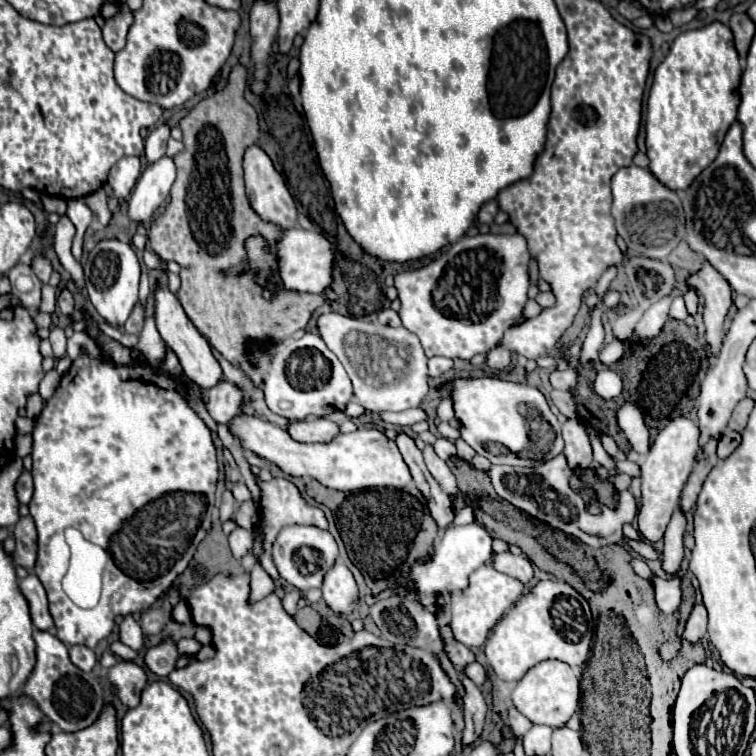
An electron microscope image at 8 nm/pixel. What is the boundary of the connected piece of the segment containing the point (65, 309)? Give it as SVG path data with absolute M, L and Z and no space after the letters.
M62 289L62 293L58 295L58 309L64 313L64 315L72 315L74 313L74 297L70 291Z

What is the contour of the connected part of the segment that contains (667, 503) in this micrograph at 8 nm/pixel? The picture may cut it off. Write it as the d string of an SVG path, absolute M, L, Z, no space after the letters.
M676 417L654 439L646 461L642 463L642 507L638 511L638 531L648 541L662 539L670 515L678 507L680 493L696 465L698 455L698 425L688 417Z

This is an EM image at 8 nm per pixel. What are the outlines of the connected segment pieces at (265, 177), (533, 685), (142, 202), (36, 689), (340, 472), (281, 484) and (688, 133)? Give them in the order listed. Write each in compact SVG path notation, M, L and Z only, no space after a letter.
M250 147L244 155L244 179L246 179L246 195L248 201L252 205L252 209L264 219L270 221L274 225L278 225L280 229L292 229L296 225L296 203L290 195L290 191L284 185L282 175L274 169L270 157L258 147Z
M542 661L518 681L512 691L512 703L536 725L548 725L552 729L564 727L580 709L580 673L562 661Z
M164 155L154 165L148 165L136 187L132 189L130 201L128 201L128 215L132 221L146 223L152 213L162 205L162 201L170 195L170 189L174 185L176 177L176 165L174 159Z
M34 631L36 641L36 667L24 683L24 693L32 697L44 715L62 731L74 733L90 727L104 711L104 691L94 673L84 673L68 659L66 645L52 633Z
M242 413L240 417L234 417L230 429L238 437L238 443L244 449L258 453L260 457L278 465L288 475L294 477L308 475L330 489L338 489L338 491L358 491L366 487L402 489L412 483L410 469L404 463L396 443L386 439L384 433L374 428L360 428L346 435L338 435L334 437L334 441L328 443L298 443L288 435L288 431L268 421L262 421L260 417Z
M272 479L268 483L262 483L258 481L260 489L262 489L262 501L260 501L260 511L262 511L262 521L260 521L260 531L264 535L264 555L260 557L260 563L262 567L266 569L266 573L272 577L272 579L278 579L278 571L272 563L272 557L270 557L270 547L278 535L278 531L284 527L284 525L314 525L314 527L320 527L320 529L328 529L328 521L322 513L322 509L318 507L312 507L308 505L300 491L296 489L296 485L292 485L288 479Z
M712 21L700 29L690 29L680 33L670 45L668 55L654 71L654 83L650 87L648 97L648 113L646 113L646 149L650 159L650 171L656 179L660 179L672 191L684 191L690 183L708 167L718 155L720 143L736 121L738 109L738 83L740 83L740 61L738 51L734 49L734 35L730 27Z

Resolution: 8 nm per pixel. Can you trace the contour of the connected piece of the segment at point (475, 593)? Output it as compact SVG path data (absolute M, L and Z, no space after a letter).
M482 565L480 569L476 569L470 575L468 589L450 595L450 627L452 627L454 639L470 649L482 647L490 629L508 613L508 609L514 607L522 591L524 591L524 585L518 579L506 573L498 573L492 565Z

